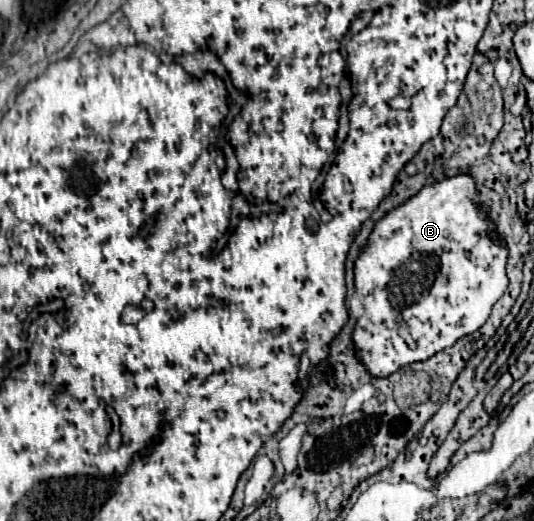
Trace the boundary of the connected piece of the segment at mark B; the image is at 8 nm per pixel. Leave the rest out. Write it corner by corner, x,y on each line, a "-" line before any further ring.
456,174
456,176
444,178
440,182
434,182
432,186
424,186
408,202
404,202
402,206
398,206
396,210
386,214
378,222
378,228
374,228
374,232
370,234
370,244
366,246
366,252
362,252
362,256
356,260
356,268
354,268
356,294
362,302
362,306
364,306
364,316
356,322
356,328
354,328
354,346
358,350
358,358
366,364
366,368
370,370
372,376
378,376
378,378
388,376
388,374
396,372
398,368
402,368
406,364
428,360
436,352
454,346
462,336
468,336
468,334
476,332
488,320
492,306
496,304
496,300
508,288
508,276
506,276
508,250
506,250
506,246
500,246
498,242
494,242
494,238
490,236
490,224
492,222
488,220
488,214
482,210
482,206
476,202
476,196
478,196
476,182
470,174

